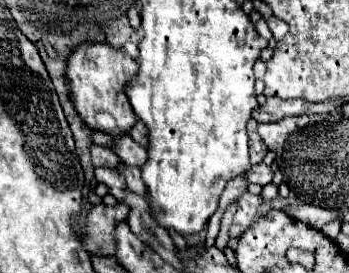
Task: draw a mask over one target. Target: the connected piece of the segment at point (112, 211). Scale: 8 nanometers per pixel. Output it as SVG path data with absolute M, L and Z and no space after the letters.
M95 204L89 208L89 214L85 216L85 224L81 230L81 244L91 254L101 256L113 256L115 252L115 236L113 228L115 222L127 218L127 206L125 204Z

